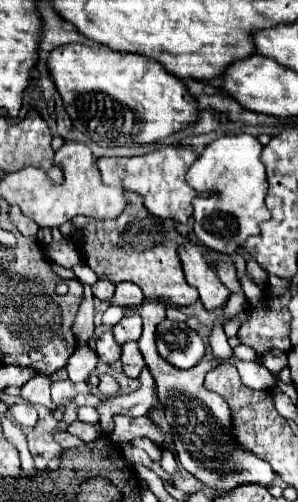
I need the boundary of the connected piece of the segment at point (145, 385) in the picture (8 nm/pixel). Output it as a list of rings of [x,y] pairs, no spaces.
[[[142,370],[140,374],[140,388],[136,392],[124,394],[124,396],[112,396],[106,400],[106,404],[98,406],[100,412],[100,426],[106,436],[112,434],[114,414],[124,414],[124,416],[146,416],[158,406],[158,394],[156,394],[156,382],[150,374],[150,370]]]

